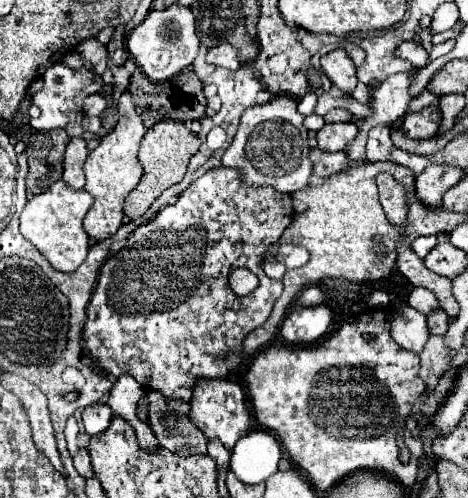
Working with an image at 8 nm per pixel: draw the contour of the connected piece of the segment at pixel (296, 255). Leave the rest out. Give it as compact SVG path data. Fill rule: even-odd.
M281 246L279 254L281 254L287 268L299 268L299 266L307 264L307 260L309 260L307 250L299 248L299 246Z

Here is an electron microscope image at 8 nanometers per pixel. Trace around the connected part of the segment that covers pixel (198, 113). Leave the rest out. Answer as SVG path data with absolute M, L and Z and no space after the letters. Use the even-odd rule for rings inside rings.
M137 68L135 74L131 76L129 92L133 96L135 110L137 110L137 114L141 116L141 120L147 128L151 128L159 120L169 120L171 118L171 120L187 122L187 120L199 120L199 118L205 116L203 84L193 70L183 70L183 72L179 72L179 76L173 76L171 80L165 80L165 82L151 82Z

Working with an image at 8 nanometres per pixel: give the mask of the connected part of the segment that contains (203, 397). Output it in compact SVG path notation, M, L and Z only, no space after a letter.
M199 380L191 398L189 420L201 428L207 440L221 440L223 446L231 452L235 442L249 430L249 410L245 402L244 388L231 380Z

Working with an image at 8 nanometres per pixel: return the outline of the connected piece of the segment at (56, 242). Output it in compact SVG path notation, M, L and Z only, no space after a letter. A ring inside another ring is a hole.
M63 180L55 182L47 192L33 196L21 212L23 236L51 262L55 270L71 272L77 270L89 250L89 236L83 230L83 218L93 204L93 196L85 190L75 190Z

